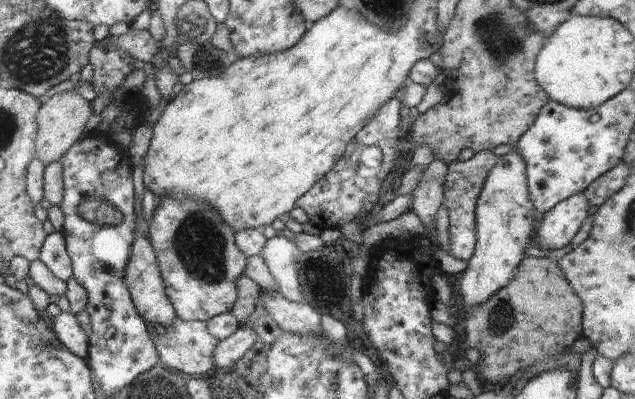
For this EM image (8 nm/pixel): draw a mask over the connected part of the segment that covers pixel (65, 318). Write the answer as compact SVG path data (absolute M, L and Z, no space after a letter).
M70 312L61 313L55 318L55 323L54 330L61 343L67 346L76 356L87 360L90 338L83 332L81 324L77 322L77 318Z

